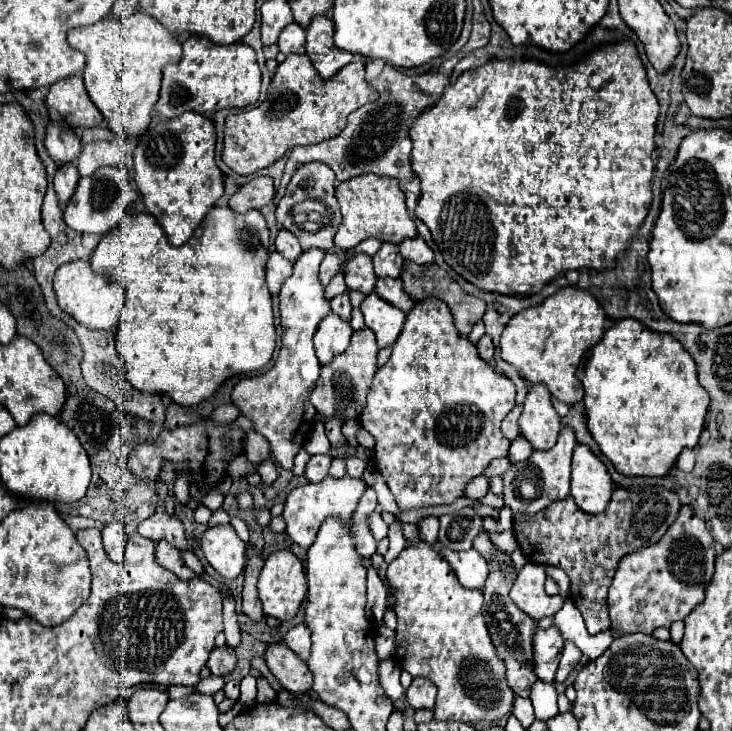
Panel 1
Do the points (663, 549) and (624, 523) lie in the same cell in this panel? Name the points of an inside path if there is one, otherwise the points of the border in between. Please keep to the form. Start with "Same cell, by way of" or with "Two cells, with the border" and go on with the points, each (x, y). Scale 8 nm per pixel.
Two cells, with the border (608, 608), (608, 590), (620, 560), (624, 556), (637, 552), (640, 548), (651, 546), (660, 540), (668, 531), (668, 528), (676, 521), (681, 505)

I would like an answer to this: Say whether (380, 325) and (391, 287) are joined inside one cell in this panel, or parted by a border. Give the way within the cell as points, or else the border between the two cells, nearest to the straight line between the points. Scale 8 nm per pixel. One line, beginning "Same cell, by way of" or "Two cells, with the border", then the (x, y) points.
Two cells, with the border (374, 291), (377, 292), (378, 296), (387, 300), (387, 303), (393, 304), (396, 308), (400, 308), (400, 310), (407, 313)

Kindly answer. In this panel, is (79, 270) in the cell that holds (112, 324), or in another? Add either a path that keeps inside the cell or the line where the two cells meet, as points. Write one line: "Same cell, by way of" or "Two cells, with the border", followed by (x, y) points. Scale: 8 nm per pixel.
Same cell, by way of (87, 296)

